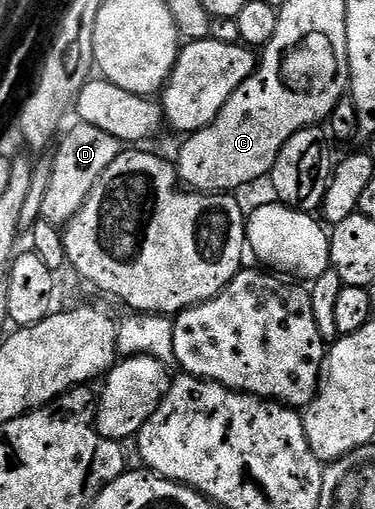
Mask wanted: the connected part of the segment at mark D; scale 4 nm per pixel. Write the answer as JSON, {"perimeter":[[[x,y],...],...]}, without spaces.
{"perimeter":[[[80,122],[67,136],[58,140],[55,155],[53,154],[53,173],[49,177],[49,189],[45,192],[45,205],[42,218],[56,225],[65,225],[77,212],[82,211],[89,193],[97,185],[101,173],[109,169],[121,150],[121,143],[107,132],[93,125]]]}

